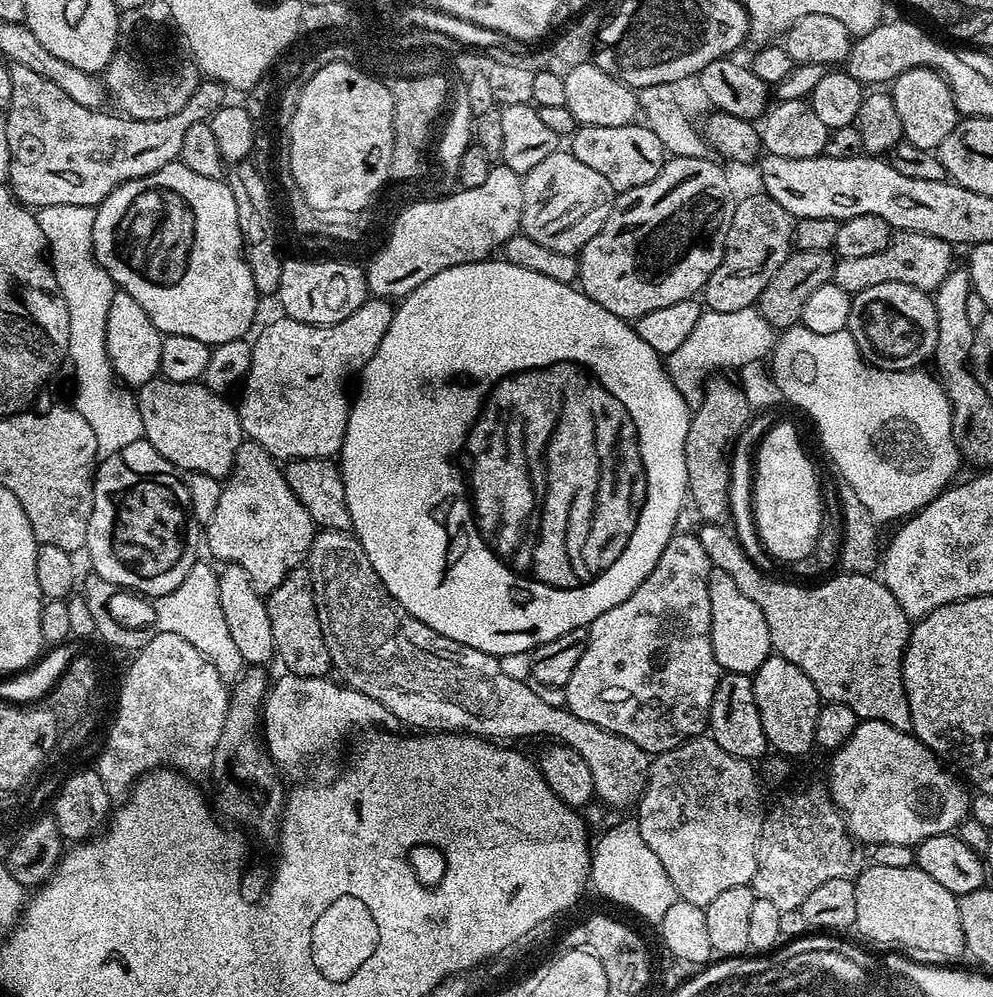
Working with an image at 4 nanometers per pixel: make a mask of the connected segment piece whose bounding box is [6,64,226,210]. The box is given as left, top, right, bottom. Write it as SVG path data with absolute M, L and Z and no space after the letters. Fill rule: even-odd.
M21 64L11 65L10 78L14 82L14 94L10 94L6 109L6 138L10 146L10 170L6 183L13 196L32 210L50 206L86 206L95 209L126 181L146 178L146 174L154 174L154 170L162 170L162 166L177 163L183 138L190 126L199 120L208 120L226 104L224 85L205 79L178 114L161 120L132 120L129 116L113 114L108 110L78 106L78 102L58 90L54 82L46 82L42 74L34 74L34 70L26 70L26 66Z

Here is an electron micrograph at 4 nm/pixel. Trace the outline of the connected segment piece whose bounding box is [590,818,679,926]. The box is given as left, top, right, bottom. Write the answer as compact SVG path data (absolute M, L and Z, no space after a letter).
M628 818L615 826L609 825L601 835L598 846L593 849L591 885L602 897L636 912L654 926L659 925L679 896L662 862L646 845L636 820Z

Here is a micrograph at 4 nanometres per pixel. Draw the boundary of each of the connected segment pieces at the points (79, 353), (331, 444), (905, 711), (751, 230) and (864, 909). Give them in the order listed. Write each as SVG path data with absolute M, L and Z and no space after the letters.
M110 274L104 276L56 276L56 286L66 302L70 314L70 342L68 359L70 376L76 379L74 407L94 430L97 457L103 458L130 446L130 442L144 435L142 414L138 414L138 402L133 389L116 379L116 371L110 366L106 354L106 314L110 314L110 302L117 292Z
M369 298L362 306L358 306L358 310L354 310L354 314L350 314L350 318L342 318L342 322L337 324L307 324L279 318L270 321L260 333L257 331L256 340L251 341L250 370L238 399L240 425L245 437L256 440L258 446L262 446L280 462L335 457L346 438L350 407L350 396L344 393L344 387L352 375L353 379L363 372L366 362L374 358L378 342L382 342L382 338L386 338L386 330L390 330L393 311L389 301Z
M704 522L699 526L702 550L706 550L713 568L726 570L726 574L734 578L738 590L742 590L742 594L746 594L746 598L750 598L750 602L762 610L766 626L770 629L770 642L775 655L794 662L794 666L798 666L798 670L802 670L802 674L814 682L820 691L821 701L850 706L860 720L881 720L900 732L912 731L910 702L906 698L902 678L904 651L908 645L908 635L912 633L912 624L883 579L875 575L844 572L840 576L829 575L825 584L816 584L813 588L803 588L805 585L800 582L787 584L784 580L775 580L772 574L756 566L725 525Z
M757 190L753 196L741 195L736 201L734 218L726 234L722 262L710 274L702 293L702 304L710 312L746 310L759 301L766 282L794 251L794 218L774 198Z
M869 863L855 877L858 914L857 933L861 932L888 950L911 954L922 964L956 966L965 959L962 918L958 918L958 897L950 894L930 874L915 866L906 870L889 870L886 866Z

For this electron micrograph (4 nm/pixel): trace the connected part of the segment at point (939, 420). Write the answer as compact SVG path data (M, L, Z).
M802 326L786 328L779 333L778 339L770 353L770 369L773 379L776 380L778 389L781 391L783 399L790 402L796 408L801 408L810 419L816 423L816 432L820 435L820 444L828 451L828 456L832 459L834 467L840 471L840 480L850 482L850 487L854 489L854 494L858 494L858 499L870 510L870 514L877 522L884 520L896 520L903 522L908 517L921 512L934 498L938 498L944 489L953 483L956 474L956 467L962 464L962 457L956 451L956 440L952 436L952 407L944 393L944 387L940 385L939 379L928 370L909 370L907 372L891 372L885 368L876 368L864 359L864 355L858 350L847 330L838 334L814 334L814 330L806 330Z

